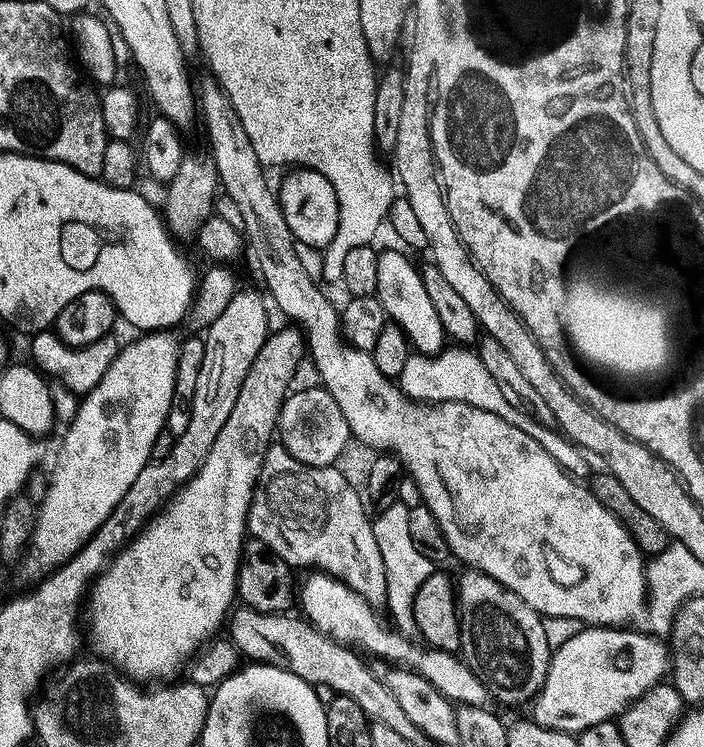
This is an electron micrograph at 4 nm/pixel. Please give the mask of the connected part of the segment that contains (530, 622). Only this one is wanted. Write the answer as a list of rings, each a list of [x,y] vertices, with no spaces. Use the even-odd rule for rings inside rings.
[[[465,571],[458,588],[458,625],[460,624],[460,648],[463,659],[469,668],[487,685],[491,699],[500,704],[509,704],[516,708],[519,704],[531,705],[543,690],[547,672],[551,666],[554,649],[546,640],[544,620],[518,594],[514,594],[506,586],[502,586],[494,578],[484,572]]]

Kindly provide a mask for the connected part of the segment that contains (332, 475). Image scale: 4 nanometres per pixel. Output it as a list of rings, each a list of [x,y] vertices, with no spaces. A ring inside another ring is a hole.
[[[299,466],[293,467],[293,472],[280,472],[277,476],[269,475],[267,479],[263,481],[262,487],[256,493],[256,499],[252,501],[252,512],[248,516],[248,530],[249,533],[259,543],[264,544],[272,552],[278,554],[278,558],[282,558],[286,563],[293,568],[293,570],[300,570],[300,568],[312,568],[308,570],[319,570],[325,576],[332,576],[336,580],[342,581],[349,586],[361,586],[360,584],[379,584],[384,586],[387,582],[386,566],[383,562],[382,553],[378,548],[378,541],[374,534],[374,524],[368,516],[369,509],[366,507],[365,497],[355,492],[352,489],[352,484],[343,476],[339,471],[339,467],[333,466],[330,468],[301,468]]]

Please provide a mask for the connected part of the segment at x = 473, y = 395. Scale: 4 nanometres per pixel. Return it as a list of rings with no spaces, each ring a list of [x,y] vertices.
[[[448,346],[438,356],[409,355],[405,370],[398,379],[403,395],[417,402],[451,402],[469,404],[487,412],[507,417],[508,400],[500,381],[495,380],[482,358],[471,347]]]

